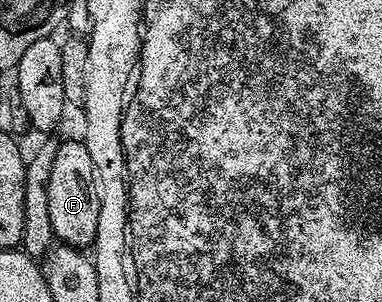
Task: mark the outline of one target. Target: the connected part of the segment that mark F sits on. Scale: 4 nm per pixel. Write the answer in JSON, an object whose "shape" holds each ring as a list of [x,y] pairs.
{"shape":[[[62,140],[52,162],[52,178],[48,178],[48,218],[52,218],[52,230],[63,245],[86,250],[98,236],[98,206],[100,192],[96,187],[96,173],[92,154],[85,143],[78,140]]]}

